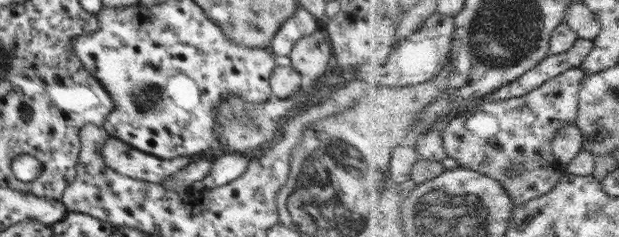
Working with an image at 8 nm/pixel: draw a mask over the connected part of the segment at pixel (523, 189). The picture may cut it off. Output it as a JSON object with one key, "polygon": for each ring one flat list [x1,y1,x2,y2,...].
{"polygon":[[575,67,525,96,499,100,499,102,483,99,462,119,454,119,446,125,442,136,448,153,463,167,483,172,499,180,507,188,516,205,523,206,541,196,549,195,567,174,567,166,563,165,554,154,554,141,561,128,577,123,580,115,582,86,587,75,585,68]]}

